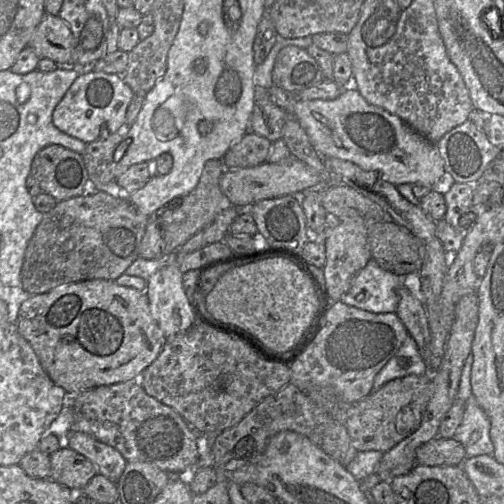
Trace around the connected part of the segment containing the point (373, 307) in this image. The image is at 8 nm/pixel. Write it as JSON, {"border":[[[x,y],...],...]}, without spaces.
{"border":[[[370,259],[353,278],[349,291],[341,301],[376,314],[394,313],[399,302],[398,290],[402,285],[402,276],[384,270]]]}

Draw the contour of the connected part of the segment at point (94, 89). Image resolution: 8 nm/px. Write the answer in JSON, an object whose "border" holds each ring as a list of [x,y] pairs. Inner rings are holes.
{"border":[[[90,68],[82,69],[81,74],[55,107],[53,124],[63,133],[88,144],[104,135],[126,128],[126,111],[132,97],[133,91],[122,76],[97,72]]]}

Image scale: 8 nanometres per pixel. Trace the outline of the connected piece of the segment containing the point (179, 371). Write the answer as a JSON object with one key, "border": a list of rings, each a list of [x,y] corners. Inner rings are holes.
{"border":[[[193,316],[193,325],[188,330],[166,338],[160,353],[138,381],[148,395],[177,411],[198,434],[219,434],[239,423],[264,398],[290,383],[291,369],[265,361],[239,338],[217,331]]]}

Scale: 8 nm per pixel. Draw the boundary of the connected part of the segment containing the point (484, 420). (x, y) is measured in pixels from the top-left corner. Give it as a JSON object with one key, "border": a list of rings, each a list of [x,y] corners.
{"border":[[[473,398],[465,402],[463,419],[453,439],[463,445],[466,459],[494,453],[490,439],[490,421]]]}

